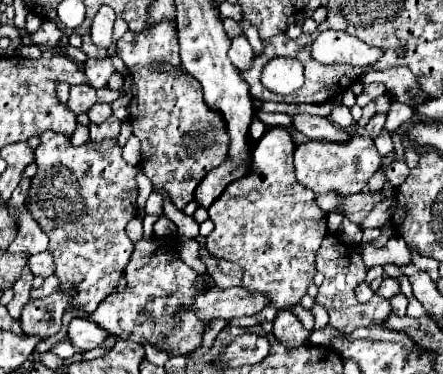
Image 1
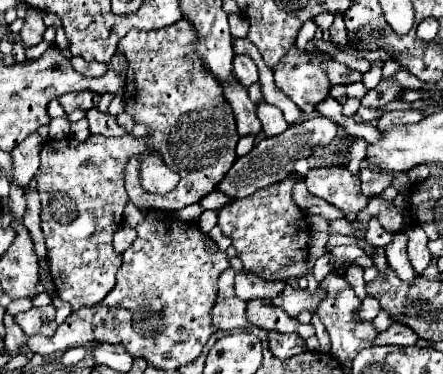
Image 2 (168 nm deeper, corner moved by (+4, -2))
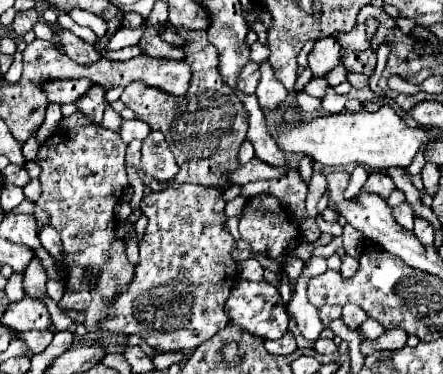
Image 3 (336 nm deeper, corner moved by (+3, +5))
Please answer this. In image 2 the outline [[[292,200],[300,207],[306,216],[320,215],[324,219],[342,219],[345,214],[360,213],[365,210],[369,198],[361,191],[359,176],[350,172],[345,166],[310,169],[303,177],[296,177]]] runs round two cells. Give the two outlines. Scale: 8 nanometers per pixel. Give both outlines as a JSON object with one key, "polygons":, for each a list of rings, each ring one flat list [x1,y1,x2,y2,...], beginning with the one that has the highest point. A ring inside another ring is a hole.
{"polygons":[[[345,166,311,168,304,180,312,196,325,199,345,214,360,213,369,203,369,198,361,191,359,176]],[[296,177,292,190,292,200,294,200,294,203,300,207,306,216,320,215,324,219,332,220,342,219,345,215,338,207,330,205,325,199,312,196,307,191,306,182,303,177]]]}

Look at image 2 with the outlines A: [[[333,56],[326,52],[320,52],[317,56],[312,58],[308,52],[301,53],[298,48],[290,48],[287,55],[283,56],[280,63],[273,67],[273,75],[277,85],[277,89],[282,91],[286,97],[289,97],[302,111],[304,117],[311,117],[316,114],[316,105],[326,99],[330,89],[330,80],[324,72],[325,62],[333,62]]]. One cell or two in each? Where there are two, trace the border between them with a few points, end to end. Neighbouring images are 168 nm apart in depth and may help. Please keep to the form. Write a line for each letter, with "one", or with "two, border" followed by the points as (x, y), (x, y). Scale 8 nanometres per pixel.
A: one

